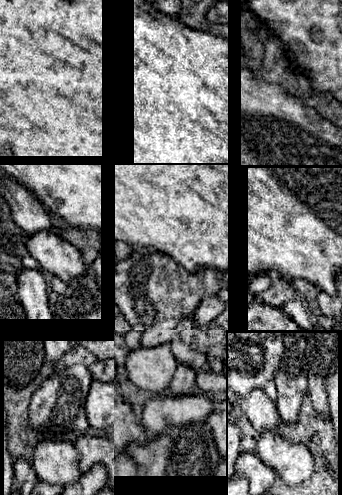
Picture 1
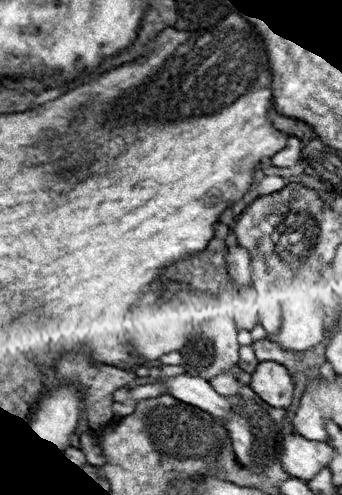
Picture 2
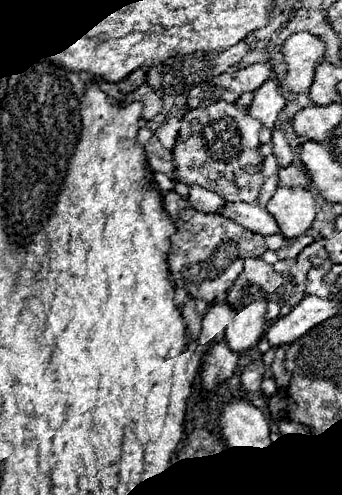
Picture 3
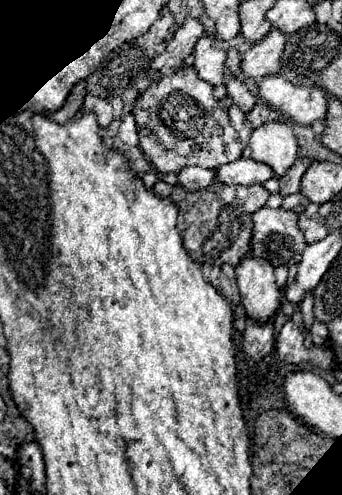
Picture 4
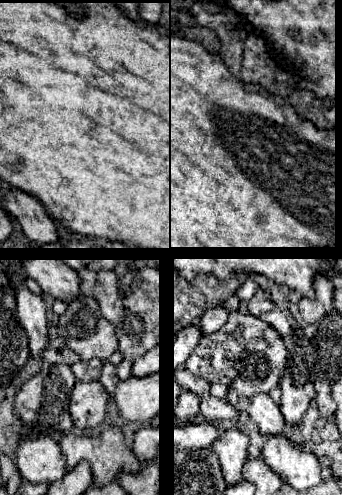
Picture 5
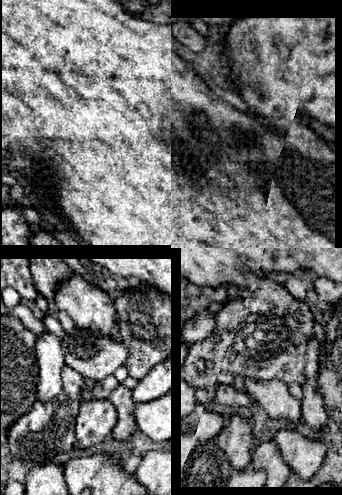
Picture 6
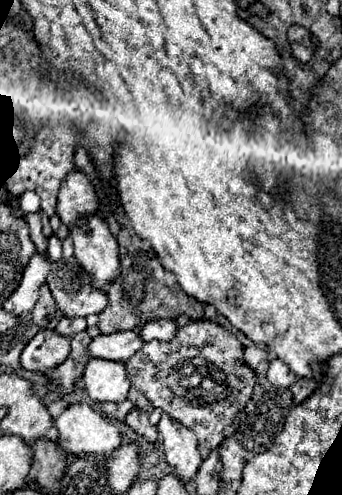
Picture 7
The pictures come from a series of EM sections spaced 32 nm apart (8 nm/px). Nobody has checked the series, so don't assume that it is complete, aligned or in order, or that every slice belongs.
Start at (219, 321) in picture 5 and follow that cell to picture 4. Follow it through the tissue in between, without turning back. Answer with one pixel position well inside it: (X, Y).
(191, 177)

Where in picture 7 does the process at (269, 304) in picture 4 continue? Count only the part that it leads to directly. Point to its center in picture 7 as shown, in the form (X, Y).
(98, 252)

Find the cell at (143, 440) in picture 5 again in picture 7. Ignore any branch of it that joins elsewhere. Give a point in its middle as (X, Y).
(82, 430)

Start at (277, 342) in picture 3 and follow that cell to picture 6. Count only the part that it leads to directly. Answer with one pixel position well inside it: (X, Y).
(49, 355)

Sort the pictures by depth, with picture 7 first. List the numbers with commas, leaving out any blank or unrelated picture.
7, 6, 2, 4, 3, 1, 5

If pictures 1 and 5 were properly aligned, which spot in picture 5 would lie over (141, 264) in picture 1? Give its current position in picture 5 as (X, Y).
(128, 277)

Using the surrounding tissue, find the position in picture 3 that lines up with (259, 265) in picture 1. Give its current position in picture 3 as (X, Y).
(142, 187)

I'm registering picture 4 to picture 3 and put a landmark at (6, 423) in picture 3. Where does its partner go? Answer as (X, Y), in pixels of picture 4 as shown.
(103, 463)

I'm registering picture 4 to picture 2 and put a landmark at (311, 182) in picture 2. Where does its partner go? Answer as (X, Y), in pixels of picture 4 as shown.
(133, 90)

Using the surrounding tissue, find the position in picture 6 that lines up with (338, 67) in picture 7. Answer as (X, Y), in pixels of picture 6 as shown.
(232, 37)

